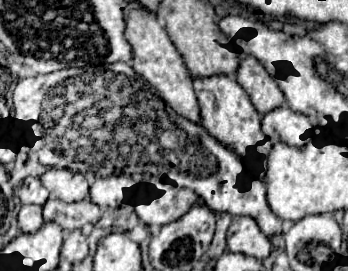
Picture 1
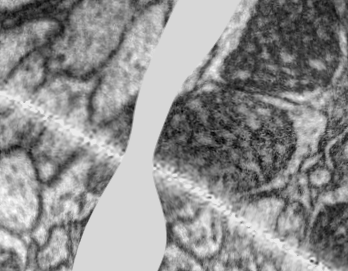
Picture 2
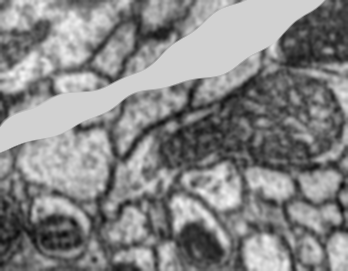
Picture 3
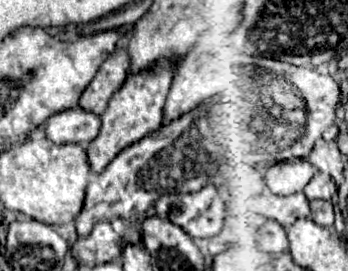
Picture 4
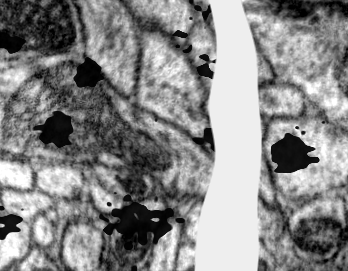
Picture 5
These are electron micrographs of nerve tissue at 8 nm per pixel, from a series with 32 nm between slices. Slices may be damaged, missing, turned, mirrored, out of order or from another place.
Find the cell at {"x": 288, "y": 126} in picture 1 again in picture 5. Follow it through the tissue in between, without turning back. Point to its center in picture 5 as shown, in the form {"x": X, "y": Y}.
{"x": 281, "y": 101}

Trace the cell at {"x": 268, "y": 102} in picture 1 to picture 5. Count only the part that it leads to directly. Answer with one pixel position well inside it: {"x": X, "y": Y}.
{"x": 201, "y": 46}

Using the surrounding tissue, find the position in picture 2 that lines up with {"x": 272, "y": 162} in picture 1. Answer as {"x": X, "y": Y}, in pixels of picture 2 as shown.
{"x": 30, "y": 171}

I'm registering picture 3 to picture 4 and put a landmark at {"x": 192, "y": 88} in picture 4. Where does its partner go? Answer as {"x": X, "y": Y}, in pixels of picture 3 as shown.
{"x": 225, "y": 80}

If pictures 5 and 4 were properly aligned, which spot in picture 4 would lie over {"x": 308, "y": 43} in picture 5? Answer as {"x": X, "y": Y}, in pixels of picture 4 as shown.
{"x": 51, "y": 66}

